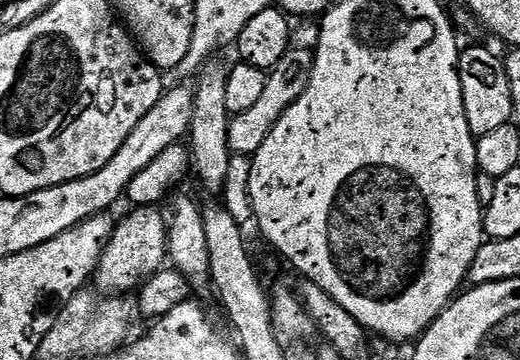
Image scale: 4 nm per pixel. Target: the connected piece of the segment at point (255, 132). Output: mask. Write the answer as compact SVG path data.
M291 46L284 54L284 58L276 65L269 69L264 86L264 94L257 99L252 106L252 110L244 110L237 113L230 121L230 151L237 154L238 152L246 158L253 157L255 152L264 146L268 134L280 122L283 112L288 111L292 105L304 94L304 90L310 81L310 71L314 69L314 52L311 49L298 48Z

